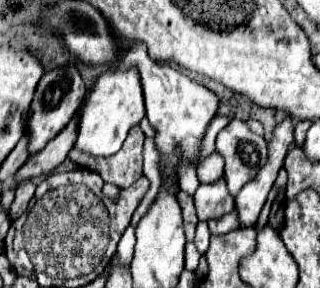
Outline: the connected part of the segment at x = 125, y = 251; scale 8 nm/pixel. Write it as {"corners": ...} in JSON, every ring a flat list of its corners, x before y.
{"corners":[[128,226,126,232,124,232,122,238,120,238,120,244,118,244,118,258,120,258,120,262,122,262,124,266,130,266,134,242,136,242,136,238,134,238,134,228]]}

